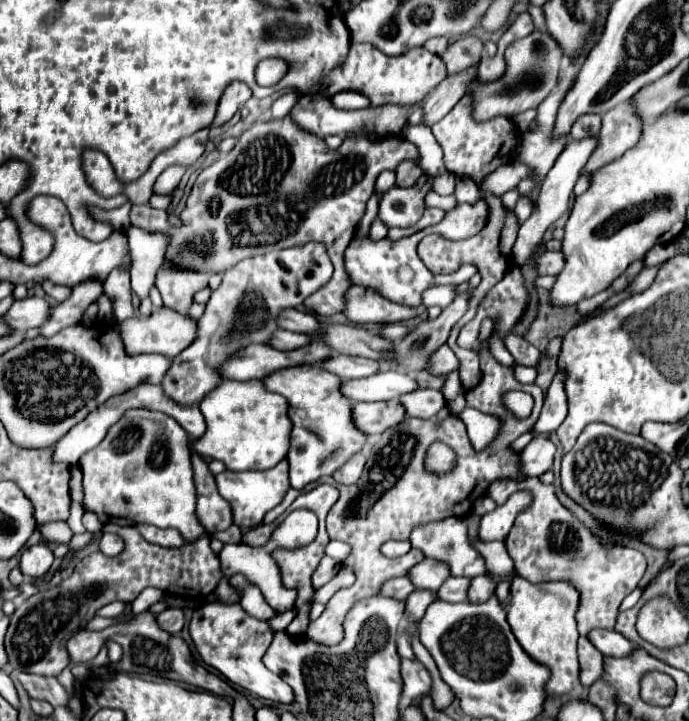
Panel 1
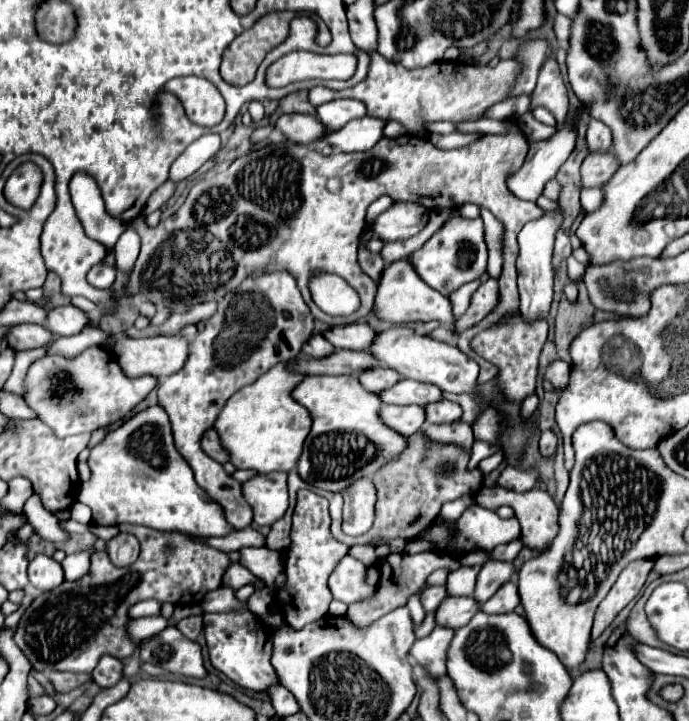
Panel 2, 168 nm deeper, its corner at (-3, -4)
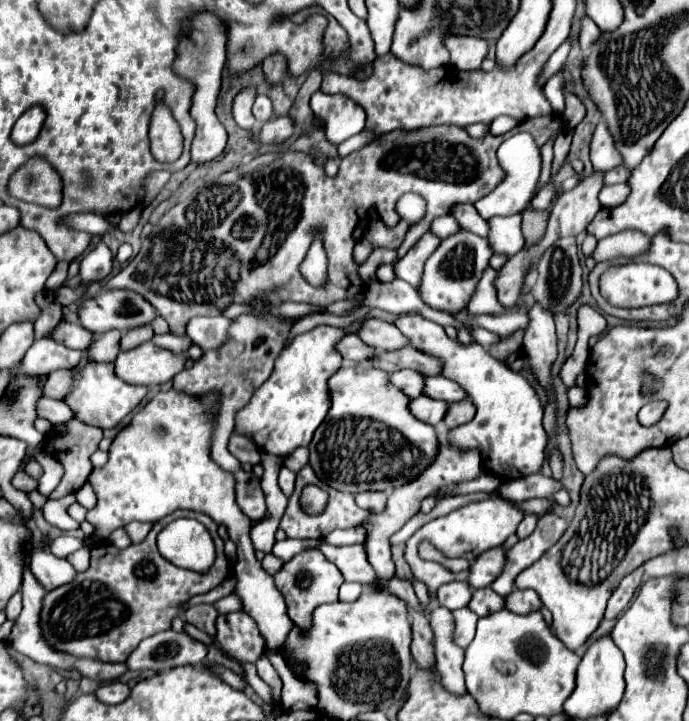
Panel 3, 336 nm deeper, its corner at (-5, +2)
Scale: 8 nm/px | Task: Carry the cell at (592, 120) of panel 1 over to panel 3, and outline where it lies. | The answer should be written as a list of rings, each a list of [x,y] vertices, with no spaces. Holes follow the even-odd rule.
[[[603,120],[599,122],[591,140],[591,162],[597,172],[609,172],[623,164],[623,156],[617,152],[613,136]]]

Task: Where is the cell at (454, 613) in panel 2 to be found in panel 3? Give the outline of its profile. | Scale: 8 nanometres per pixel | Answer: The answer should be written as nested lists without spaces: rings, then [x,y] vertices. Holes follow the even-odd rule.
[[[481,588],[473,592],[473,598],[469,602],[469,608],[477,612],[479,616],[489,616],[501,608],[505,608],[505,598],[493,592],[491,588]]]

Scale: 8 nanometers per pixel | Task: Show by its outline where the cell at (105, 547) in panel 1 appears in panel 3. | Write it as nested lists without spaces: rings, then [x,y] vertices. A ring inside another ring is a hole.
[[[131,522],[129,526],[125,526],[125,530],[129,532],[129,536],[131,536],[133,544],[137,544],[137,542],[145,540],[145,536],[149,534],[149,530],[151,530],[151,528],[153,528],[153,524],[151,524],[151,522],[147,522],[147,524],[141,524],[141,522]]]

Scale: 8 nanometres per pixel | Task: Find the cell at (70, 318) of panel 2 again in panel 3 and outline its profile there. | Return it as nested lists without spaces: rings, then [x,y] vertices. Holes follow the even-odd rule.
[[[103,290],[99,292],[99,296],[85,298],[85,302],[79,308],[81,324],[85,324],[85,328],[93,334],[105,334],[113,328],[125,332],[131,328],[139,328],[141,324],[151,324],[155,318],[157,318],[157,310],[151,304],[147,304],[145,298],[137,296],[137,292],[129,292],[129,290]]]

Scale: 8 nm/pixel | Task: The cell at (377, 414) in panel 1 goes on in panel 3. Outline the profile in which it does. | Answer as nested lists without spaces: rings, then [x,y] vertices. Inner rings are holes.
[[[419,396],[411,400],[411,412],[415,418],[427,424],[439,424],[445,418],[449,404],[443,400],[433,400],[429,396]]]

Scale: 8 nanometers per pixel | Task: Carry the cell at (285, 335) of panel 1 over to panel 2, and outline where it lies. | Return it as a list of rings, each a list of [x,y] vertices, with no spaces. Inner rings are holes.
[[[313,334],[305,344],[303,344],[303,350],[301,350],[301,354],[303,356],[311,356],[311,358],[323,358],[323,356],[327,356],[327,354],[331,354],[335,348],[321,336],[321,334]]]

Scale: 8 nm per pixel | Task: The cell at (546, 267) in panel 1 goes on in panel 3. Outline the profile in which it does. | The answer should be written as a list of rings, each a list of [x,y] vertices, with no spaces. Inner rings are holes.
[[[623,230],[619,234],[607,236],[603,240],[599,240],[597,250],[593,252],[593,258],[597,262],[603,260],[613,260],[619,256],[625,258],[633,258],[633,256],[641,256],[649,250],[649,236],[645,236],[643,232],[637,230]]]

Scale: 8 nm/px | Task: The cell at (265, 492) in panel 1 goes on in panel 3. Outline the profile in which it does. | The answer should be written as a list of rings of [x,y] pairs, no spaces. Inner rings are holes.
[[[281,468],[281,474],[279,474],[279,486],[283,490],[285,496],[291,496],[293,494],[293,488],[295,488],[295,472],[291,472],[289,468]]]

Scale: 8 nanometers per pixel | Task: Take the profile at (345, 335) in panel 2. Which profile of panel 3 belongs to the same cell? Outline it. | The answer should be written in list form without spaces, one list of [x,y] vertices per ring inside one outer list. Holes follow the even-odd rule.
[[[367,318],[361,326],[361,330],[357,332],[357,336],[361,336],[361,340],[365,344],[373,346],[377,352],[397,350],[397,348],[403,348],[409,344],[409,340],[397,330],[395,324],[375,320],[375,318]]]

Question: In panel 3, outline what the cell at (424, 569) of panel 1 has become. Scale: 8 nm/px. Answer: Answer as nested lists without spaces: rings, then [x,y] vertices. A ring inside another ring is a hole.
[[[503,546],[483,552],[469,568],[471,570],[471,576],[469,576],[471,588],[477,590],[477,588],[487,588],[489,584],[493,584],[493,580],[501,574],[503,564],[505,564],[505,548]]]

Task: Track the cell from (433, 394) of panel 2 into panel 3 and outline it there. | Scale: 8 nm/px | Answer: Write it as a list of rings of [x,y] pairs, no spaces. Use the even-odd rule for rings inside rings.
[[[429,376],[425,378],[425,396],[431,396],[435,400],[445,400],[445,402],[461,402],[467,400],[467,392],[453,380],[445,376]]]

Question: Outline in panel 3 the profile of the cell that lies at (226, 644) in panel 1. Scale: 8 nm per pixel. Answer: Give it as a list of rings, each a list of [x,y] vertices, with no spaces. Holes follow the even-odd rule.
[[[247,612],[221,614],[217,618],[215,640],[237,662],[257,662],[265,652],[265,640]]]

